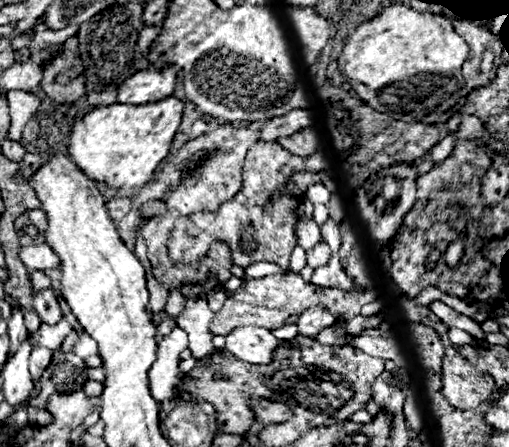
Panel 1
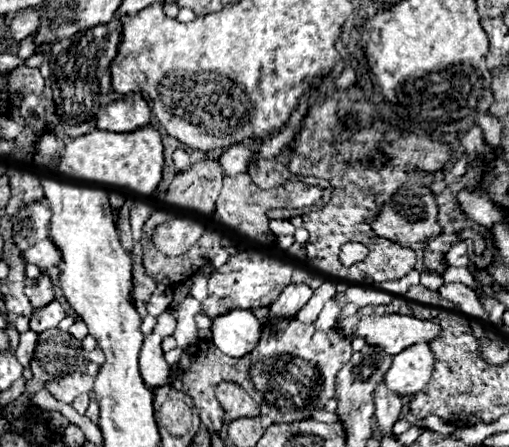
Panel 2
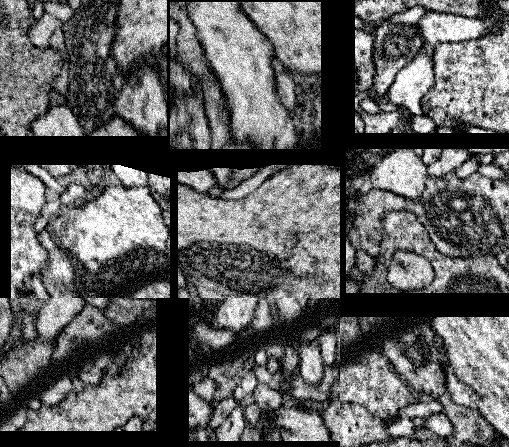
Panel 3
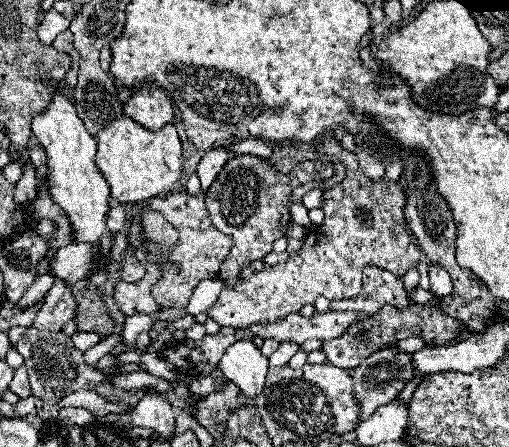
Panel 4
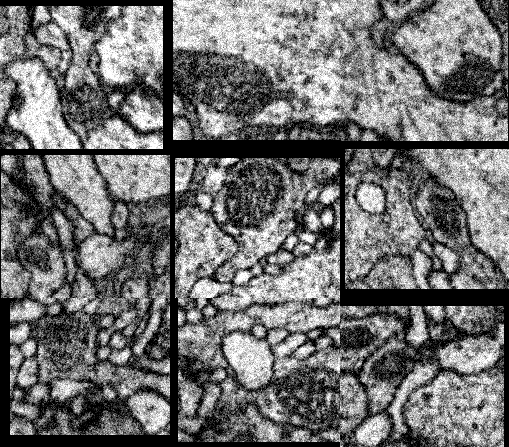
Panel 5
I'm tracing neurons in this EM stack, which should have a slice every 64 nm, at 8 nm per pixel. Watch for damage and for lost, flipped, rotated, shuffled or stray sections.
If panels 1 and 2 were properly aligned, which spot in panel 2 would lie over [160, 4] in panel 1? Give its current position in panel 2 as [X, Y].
[119, 31]

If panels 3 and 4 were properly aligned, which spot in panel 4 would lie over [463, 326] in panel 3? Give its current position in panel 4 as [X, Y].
[475, 186]

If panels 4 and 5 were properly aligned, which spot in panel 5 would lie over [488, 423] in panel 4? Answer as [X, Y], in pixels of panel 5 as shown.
[480, 424]

